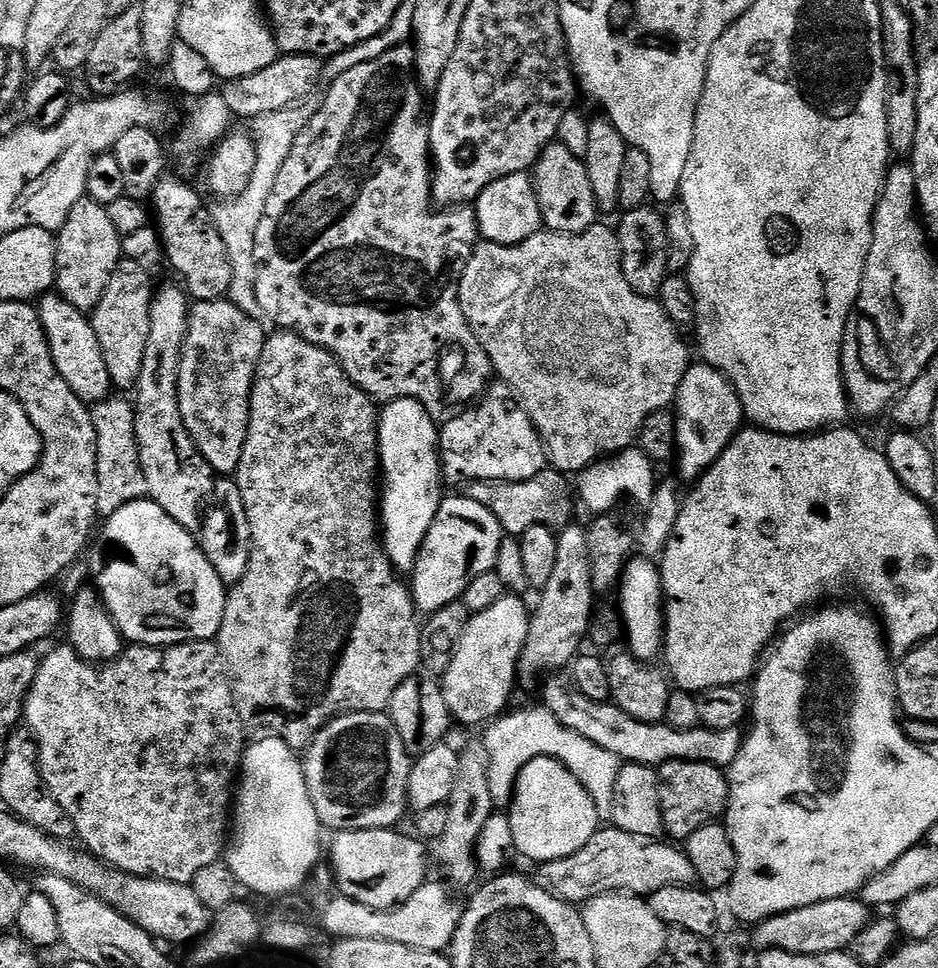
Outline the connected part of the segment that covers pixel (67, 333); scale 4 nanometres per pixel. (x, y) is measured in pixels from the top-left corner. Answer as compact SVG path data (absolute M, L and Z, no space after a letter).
M45 294L39 297L38 311L44 333L54 358L58 374L78 394L78 398L89 406L95 406L101 400L108 399L113 391L110 370L106 370L106 358L102 358L102 346L98 346L98 334L94 334L91 319L79 312L70 302L63 300L59 294Z

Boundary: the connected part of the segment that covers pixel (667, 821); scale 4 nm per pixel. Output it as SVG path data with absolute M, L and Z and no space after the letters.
M671 760L660 765L660 809L664 832L673 841L686 842L694 830L723 817L728 806L728 777L725 769L715 768L702 762Z

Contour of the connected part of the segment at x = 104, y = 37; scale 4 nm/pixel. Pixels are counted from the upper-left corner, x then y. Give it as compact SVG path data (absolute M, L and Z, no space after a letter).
M139 3L122 10L122 14L111 17L100 28L100 33L87 45L88 57L82 69L82 77L88 83L91 95L96 98L114 96L125 91L128 84L143 68L146 68L142 46L142 10Z

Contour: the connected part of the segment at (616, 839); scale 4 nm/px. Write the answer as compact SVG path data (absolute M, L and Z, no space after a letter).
M604 826L578 850L578 854L539 865L539 879L548 891L573 906L583 905L585 900L604 892L632 892L646 898L654 890L666 886L691 885L696 880L696 871L687 851L675 843L663 844L662 841L654 836L630 834L615 826Z

